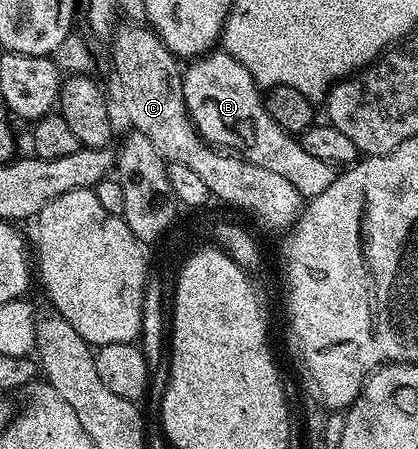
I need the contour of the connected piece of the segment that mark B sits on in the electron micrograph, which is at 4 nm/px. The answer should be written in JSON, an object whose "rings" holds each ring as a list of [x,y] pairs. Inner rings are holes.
{"rings":[[[209,51],[189,65],[192,66],[183,70],[184,102],[193,127],[209,145],[227,147],[245,161],[282,175],[289,183],[294,183],[305,199],[322,195],[322,191],[334,183],[337,170],[310,155],[293,134],[282,131],[282,127],[270,119],[264,109],[261,86],[257,85],[250,71],[238,63],[238,59],[223,51]]]}

